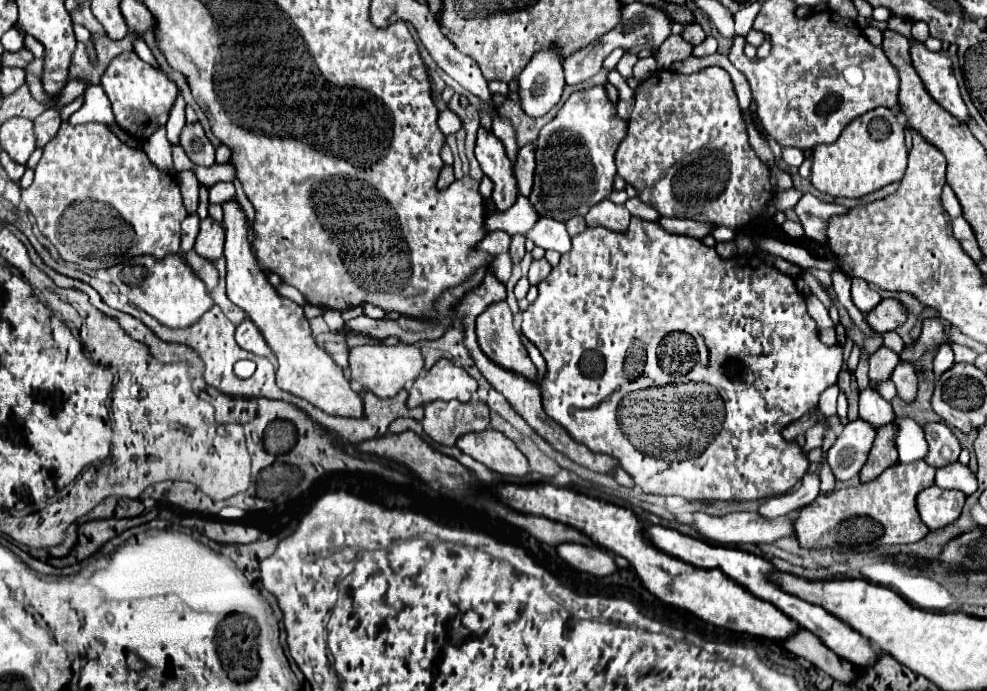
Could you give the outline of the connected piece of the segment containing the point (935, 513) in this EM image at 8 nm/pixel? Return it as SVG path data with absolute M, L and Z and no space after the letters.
M932 485L918 493L916 509L918 509L924 525L930 531L934 531L934 529L942 529L948 523L956 521L958 515L962 513L964 501L966 501L964 493L948 491L948 489L940 489L940 487Z

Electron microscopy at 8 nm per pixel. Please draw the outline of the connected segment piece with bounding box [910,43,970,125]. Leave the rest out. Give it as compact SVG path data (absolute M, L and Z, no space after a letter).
M914 43L910 47L914 69L918 71L924 87L932 95L936 103L940 103L950 115L958 117L960 123L970 121L970 111L962 101L958 83L952 73L952 61L942 53L928 51L922 43Z

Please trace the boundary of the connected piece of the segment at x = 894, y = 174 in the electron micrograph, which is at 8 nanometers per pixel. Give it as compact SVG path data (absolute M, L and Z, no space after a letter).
M886 107L872 109L852 121L832 145L818 145L812 151L812 185L832 197L858 199L888 183L900 181L906 169L904 125Z

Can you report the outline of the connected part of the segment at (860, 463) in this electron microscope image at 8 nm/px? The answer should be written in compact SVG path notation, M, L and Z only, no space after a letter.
M864 419L850 421L844 427L832 449L826 453L826 461L832 467L836 479L848 481L850 477L860 473L874 445L874 439L876 429Z

